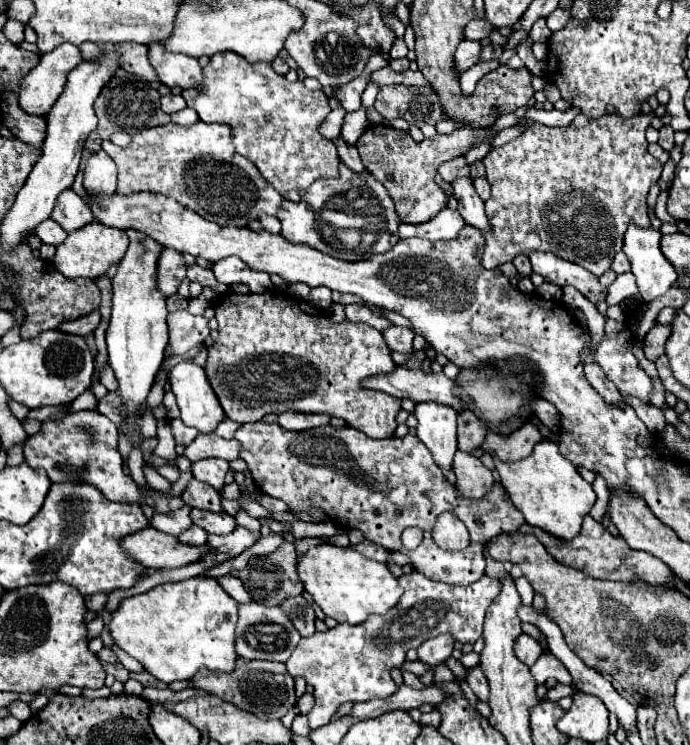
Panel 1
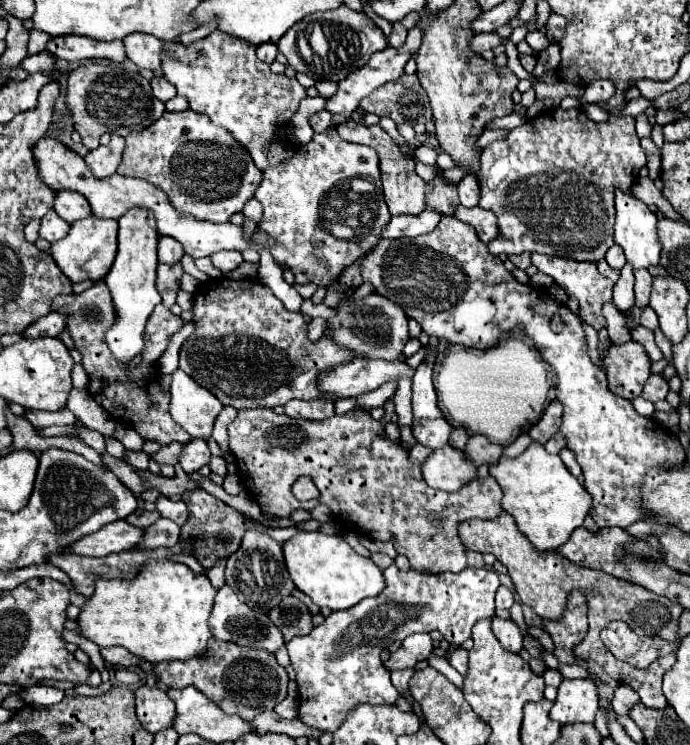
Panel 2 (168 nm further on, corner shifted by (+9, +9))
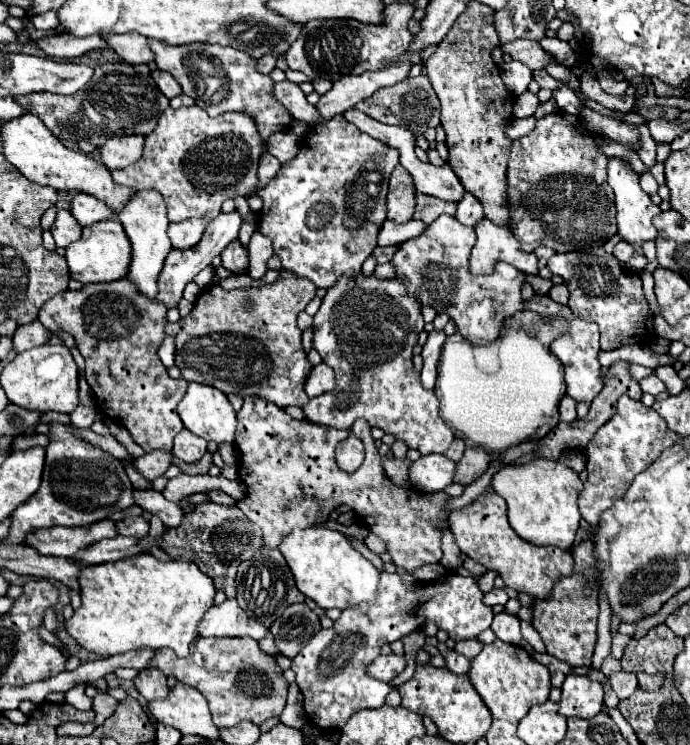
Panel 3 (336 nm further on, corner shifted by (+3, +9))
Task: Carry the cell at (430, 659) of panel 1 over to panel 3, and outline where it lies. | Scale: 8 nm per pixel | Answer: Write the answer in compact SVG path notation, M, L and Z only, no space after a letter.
M389 654L389 656L377 656L367 668L365 672L381 682L389 682L393 680L399 672L403 672L405 668L405 658L397 656L397 654Z

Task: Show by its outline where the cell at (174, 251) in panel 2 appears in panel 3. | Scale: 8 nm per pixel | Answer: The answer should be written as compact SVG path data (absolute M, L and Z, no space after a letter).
M205 216L195 218L195 220L183 220L183 222L169 224L169 238L171 238L173 248L179 248L179 250L193 248L201 240L205 228L207 228Z

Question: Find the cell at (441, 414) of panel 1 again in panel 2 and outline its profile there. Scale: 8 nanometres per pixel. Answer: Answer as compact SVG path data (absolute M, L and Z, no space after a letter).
M429 348L425 350L427 350L427 358L417 368L417 376L413 376L413 420L443 418L433 386L433 364L437 352L431 352Z

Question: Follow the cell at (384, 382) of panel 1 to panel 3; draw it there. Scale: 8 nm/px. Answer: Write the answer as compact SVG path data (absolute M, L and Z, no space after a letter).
M323 362L315 368L311 368L311 372L305 380L305 394L309 398L313 398L323 392L331 392L331 388L335 388L335 372Z

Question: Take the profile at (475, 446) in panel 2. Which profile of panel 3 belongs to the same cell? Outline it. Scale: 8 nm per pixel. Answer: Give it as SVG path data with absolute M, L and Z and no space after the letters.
M467 448L465 454L463 454L463 458L457 462L453 482L469 486L481 474L485 474L487 468L489 468L489 454L483 452L481 448Z

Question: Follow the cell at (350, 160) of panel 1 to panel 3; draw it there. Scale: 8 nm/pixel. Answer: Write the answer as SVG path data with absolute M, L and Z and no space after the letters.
M283 80L283 82L277 82L273 84L273 90L271 90L273 98L287 108L287 112L295 118L295 120L303 120L307 124L319 124L319 114L317 114L317 108L311 106L305 98L305 94L301 92L299 84L293 84L289 80Z

